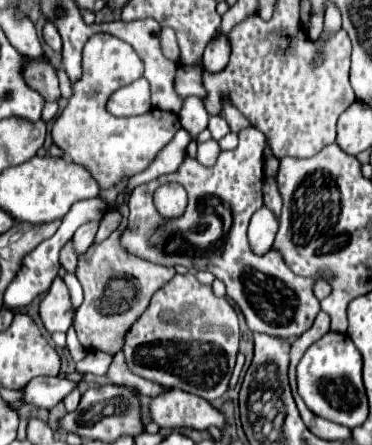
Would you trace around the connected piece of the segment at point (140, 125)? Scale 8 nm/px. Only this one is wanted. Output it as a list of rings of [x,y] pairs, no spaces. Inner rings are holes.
[[[93,34],[83,48],[83,76],[71,84],[73,94],[63,112],[53,120],[53,142],[63,150],[67,160],[83,164],[103,190],[147,170],[161,148],[165,148],[181,128],[179,116],[165,110],[159,110],[159,120],[155,110],[131,118],[115,118],[105,110],[107,98],[139,76],[143,76],[143,62],[127,42],[111,34]]]

